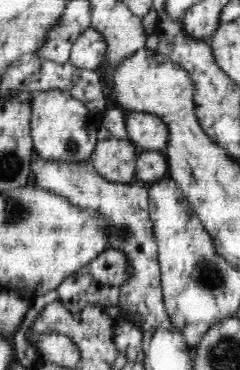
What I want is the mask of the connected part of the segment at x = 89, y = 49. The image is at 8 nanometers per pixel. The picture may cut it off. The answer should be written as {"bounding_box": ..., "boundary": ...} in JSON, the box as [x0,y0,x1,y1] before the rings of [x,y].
{"bounding_box":[70,26,108,70],"boundary":[[[89,26],[82,31],[71,47],[70,64],[78,69],[98,70],[108,53],[108,40],[100,31]]]}

